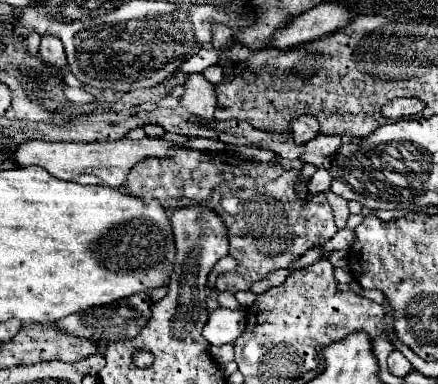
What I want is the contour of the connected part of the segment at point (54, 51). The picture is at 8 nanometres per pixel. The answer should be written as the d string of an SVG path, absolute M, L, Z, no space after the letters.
M42 36L40 56L42 56L44 62L50 62L52 66L58 66L58 68L66 66L64 46L62 46L62 42L56 36Z

